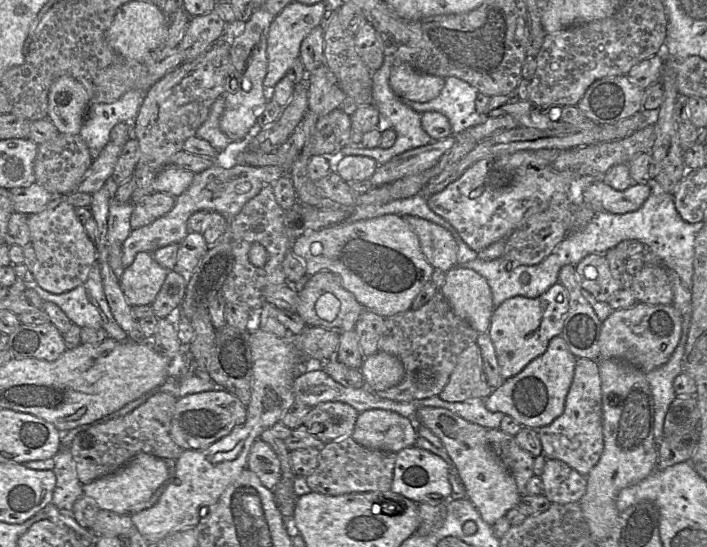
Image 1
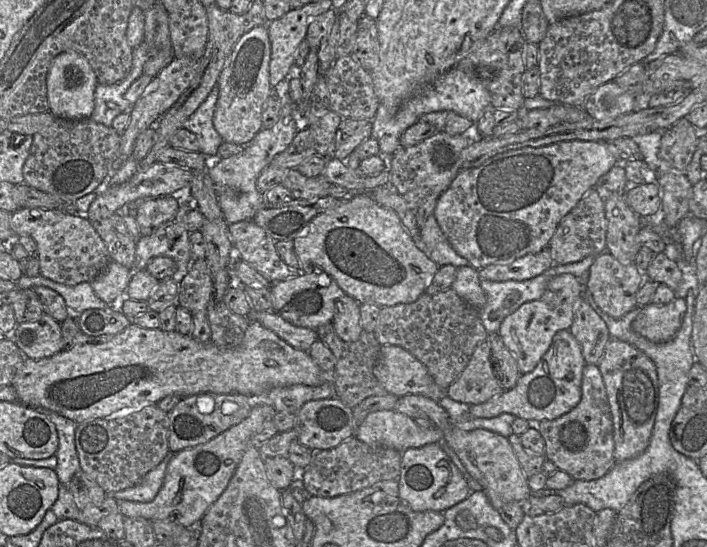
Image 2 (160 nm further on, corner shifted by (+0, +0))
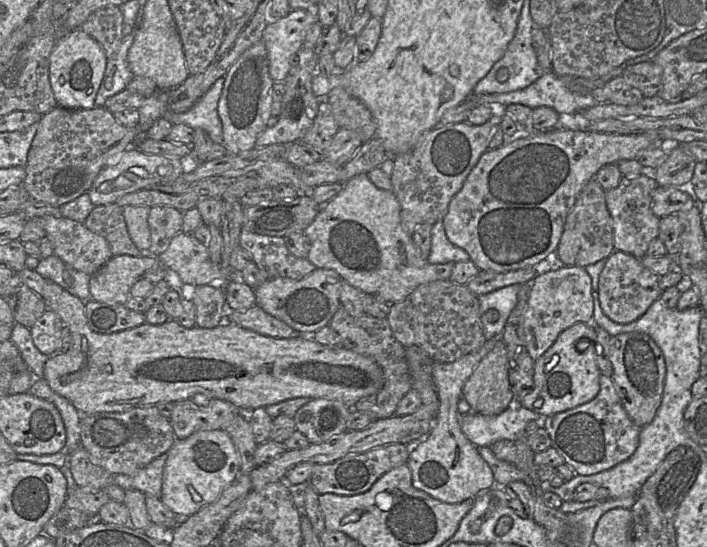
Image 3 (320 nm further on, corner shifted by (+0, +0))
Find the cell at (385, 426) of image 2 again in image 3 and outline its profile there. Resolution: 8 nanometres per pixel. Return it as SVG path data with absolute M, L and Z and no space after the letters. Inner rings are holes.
M579 322L562 331L554 344L535 361L533 390L523 397L519 404L542 415L551 416L594 399L600 390L601 376L594 346L596 339L596 327L592 323ZM580 338L587 338L591 341L591 345L585 351L576 349L576 343ZM555 354L559 356L559 361L551 371L548 371L547 362Z

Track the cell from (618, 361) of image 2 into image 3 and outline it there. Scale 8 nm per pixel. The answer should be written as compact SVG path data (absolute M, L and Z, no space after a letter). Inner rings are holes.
M637 331L611 336L608 350L616 391L630 419L642 429L652 422L662 402L666 376L663 352L648 334Z

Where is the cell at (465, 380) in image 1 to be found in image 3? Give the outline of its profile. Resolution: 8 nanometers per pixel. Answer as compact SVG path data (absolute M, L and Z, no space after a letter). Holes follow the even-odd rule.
M501 339L465 382L462 398L470 405L470 413L481 415L500 414L514 401L509 381L507 350Z

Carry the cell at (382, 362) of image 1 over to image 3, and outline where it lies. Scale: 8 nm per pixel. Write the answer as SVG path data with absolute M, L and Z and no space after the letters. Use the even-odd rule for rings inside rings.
M487 339L482 346L454 362L433 364L432 376L439 400L438 414L430 432L411 446L407 465L411 470L413 486L442 502L463 502L495 484L489 464L480 455L477 446L462 432L458 403L465 382L500 339Z

